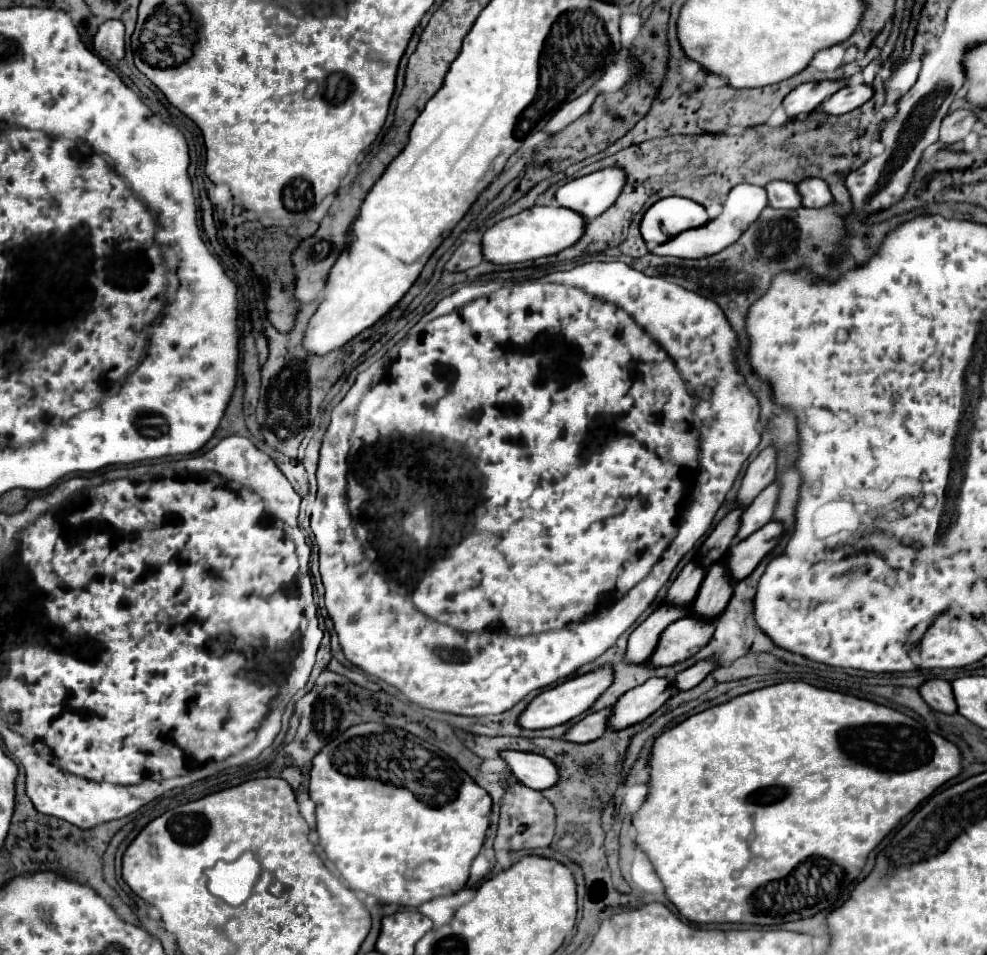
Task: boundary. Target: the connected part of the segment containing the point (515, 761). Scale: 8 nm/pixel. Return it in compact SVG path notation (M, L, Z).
M503 750L499 752L499 756L507 764L511 774L521 784L533 790L551 788L559 778L555 764L545 756L531 754L531 752L515 752L515 750Z

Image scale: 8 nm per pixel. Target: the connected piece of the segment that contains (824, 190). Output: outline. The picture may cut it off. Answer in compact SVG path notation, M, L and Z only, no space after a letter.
M803 178L797 182L797 192L801 194L801 204L805 208L819 208L833 202L829 186L827 182L821 182L821 178Z

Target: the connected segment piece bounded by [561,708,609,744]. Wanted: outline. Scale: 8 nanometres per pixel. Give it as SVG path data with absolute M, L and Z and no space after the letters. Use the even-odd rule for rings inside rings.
M605 708L601 712L595 712L595 714L589 714L581 722L571 726L561 738L565 738L567 742L577 742L577 744L585 744L585 742L597 740L599 736L605 734L607 716L609 716L609 708Z

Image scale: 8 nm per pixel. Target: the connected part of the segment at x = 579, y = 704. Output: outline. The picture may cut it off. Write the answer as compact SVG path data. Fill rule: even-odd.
M603 666L601 670L595 670L595 672L589 672L585 676L577 676L577 678L571 678L551 690L545 690L541 692L539 696L535 696L529 706L519 714L517 718L517 724L525 730L539 730L539 728L551 728L551 726L559 726L559 724L565 724L569 722L571 718L583 714L587 708L591 708L591 704L599 698L599 694L609 686L609 682L613 680L613 674L609 672L611 668Z

